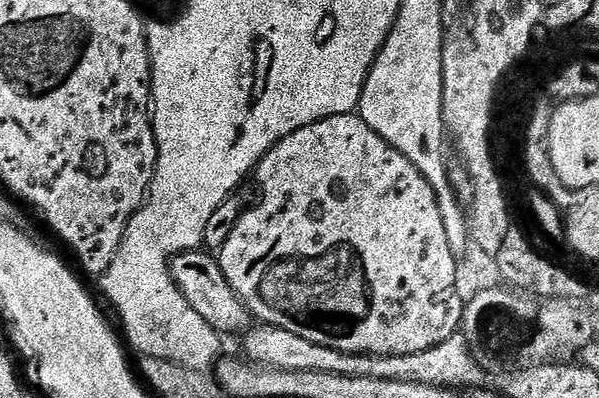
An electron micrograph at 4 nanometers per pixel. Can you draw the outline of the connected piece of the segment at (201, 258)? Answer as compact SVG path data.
M202 249L186 250L172 258L171 278L175 281L175 287L181 288L181 296L189 300L189 308L193 308L193 312L197 312L197 316L201 316L201 320L205 320L205 324L209 324L209 328L213 328L220 336L239 336L251 329L251 313L248 312L243 298L233 292L229 280L225 280L225 272L221 272L218 257Z

